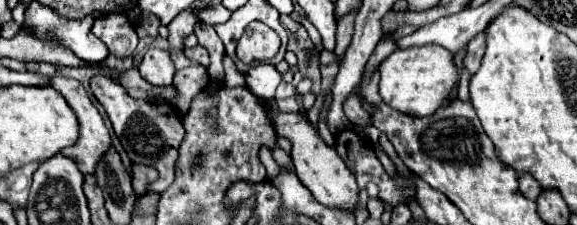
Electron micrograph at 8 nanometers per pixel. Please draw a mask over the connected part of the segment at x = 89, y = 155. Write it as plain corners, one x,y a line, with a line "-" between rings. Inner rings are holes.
53,77
53,79
51,79
51,87
57,89
57,91
65,97
65,101
69,103
69,107
75,111
75,115
77,115
77,119
79,119
79,127
81,127
81,131
79,131
79,141
77,141
73,147
63,149
61,153
63,153
65,157
73,159
73,161
77,163
77,167
79,167
85,175
93,175
93,173
95,173
95,165
101,161
101,157
107,153
107,149
111,149
109,131
107,131
107,127
105,127
105,123
103,123
103,119
101,119
97,107
91,103
87,91
83,89
83,85
81,85
79,81
67,79
67,77

